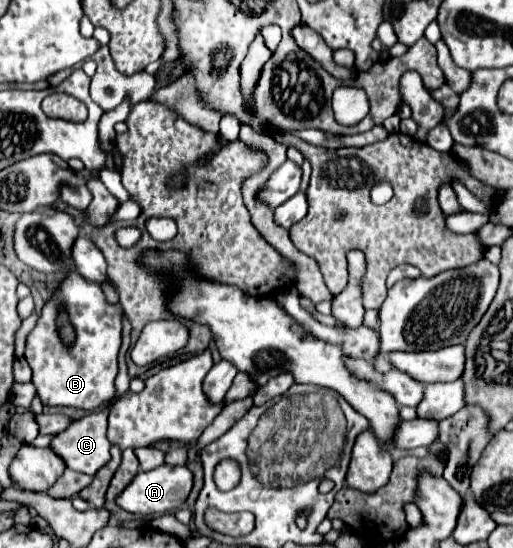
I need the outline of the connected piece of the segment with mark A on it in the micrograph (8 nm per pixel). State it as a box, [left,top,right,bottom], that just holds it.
[115,464,193,516]

